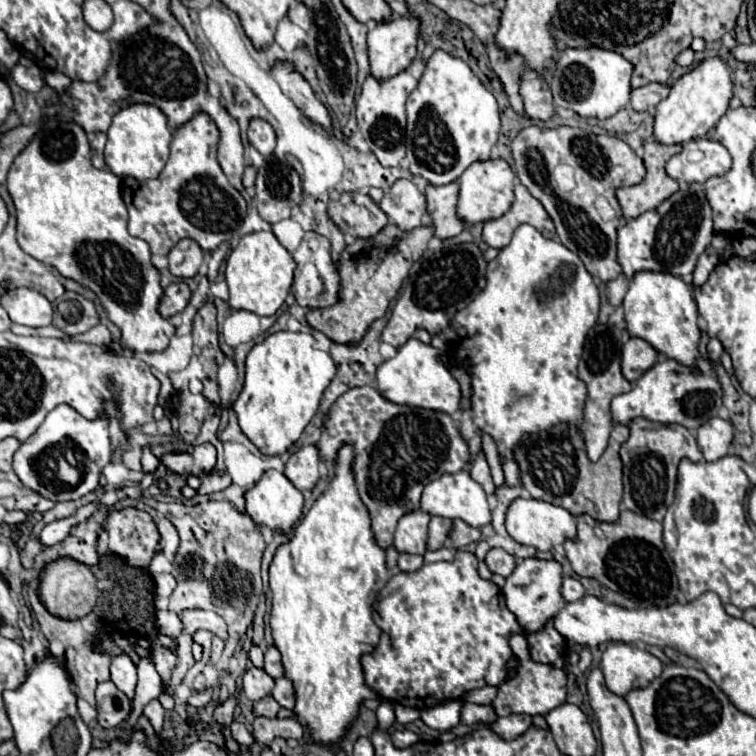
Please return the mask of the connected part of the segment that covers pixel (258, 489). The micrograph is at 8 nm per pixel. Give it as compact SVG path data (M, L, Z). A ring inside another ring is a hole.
M266 470L258 484L246 490L246 514L274 532L288 532L302 518L302 504L302 492L278 470Z

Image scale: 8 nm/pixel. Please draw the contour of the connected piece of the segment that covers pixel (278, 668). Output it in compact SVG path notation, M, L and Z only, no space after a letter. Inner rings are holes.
M270 646L266 656L264 656L264 670L272 676L272 678L282 678L284 676L284 666L282 666L282 658L276 646Z

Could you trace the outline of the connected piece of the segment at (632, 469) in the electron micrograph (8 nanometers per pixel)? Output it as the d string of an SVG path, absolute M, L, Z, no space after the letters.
M634 418L628 428L630 428L630 436L620 448L620 458L624 464L624 498L622 498L622 502L628 510L660 522L664 518L668 506L674 502L678 462L682 458L690 458L692 462L702 462L704 460L702 452L696 444L694 432L690 432L688 428L682 428L680 424L654 424L652 420L646 420L646 418Z

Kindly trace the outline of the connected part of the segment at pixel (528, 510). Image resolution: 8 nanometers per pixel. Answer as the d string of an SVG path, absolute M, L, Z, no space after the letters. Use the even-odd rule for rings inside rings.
M516 498L506 512L506 530L520 544L528 544L538 550L550 550L558 544L564 544L568 538L576 538L576 518L562 506L534 498Z

